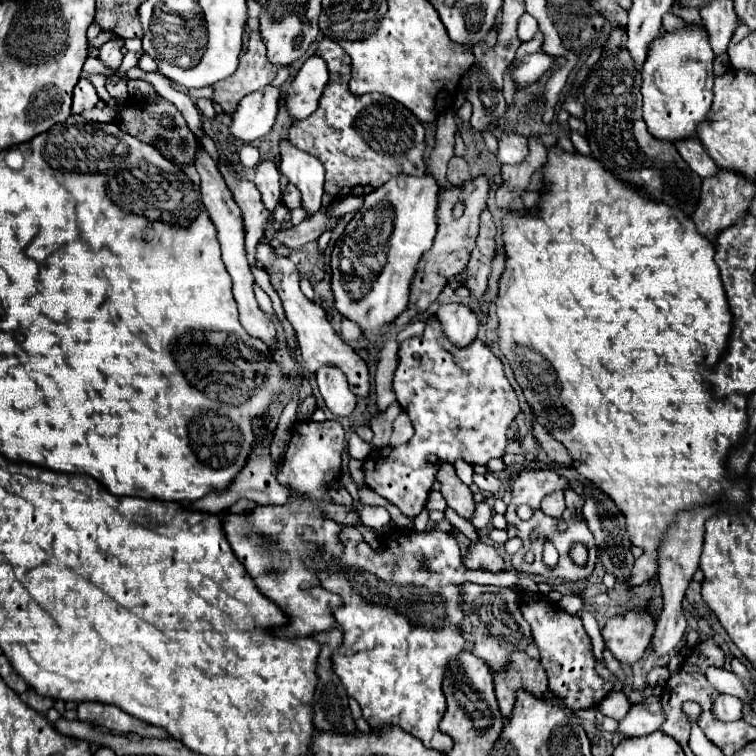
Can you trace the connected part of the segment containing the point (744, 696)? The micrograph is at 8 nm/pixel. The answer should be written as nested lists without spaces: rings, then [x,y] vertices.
[[[710,667],[706,669],[706,677],[710,679],[710,683],[720,691],[720,693],[728,693],[728,695],[734,695],[738,697],[742,703],[746,705],[752,705],[752,697],[750,693],[746,691],[744,683],[728,669],[716,669],[716,667]]]

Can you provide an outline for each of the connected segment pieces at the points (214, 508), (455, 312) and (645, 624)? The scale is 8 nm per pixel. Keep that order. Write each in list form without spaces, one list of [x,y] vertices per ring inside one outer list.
[[[268,433],[266,445],[264,445],[262,449],[258,449],[258,459],[254,457],[254,461],[250,461],[250,465],[246,465],[246,469],[242,469],[242,471],[236,475],[236,479],[230,483],[230,487],[228,487],[226,491],[210,493],[208,497],[202,497],[202,501],[194,501],[194,503],[192,503],[192,505],[188,505],[188,507],[192,507],[192,509],[204,509],[206,513],[222,513],[222,511],[226,511],[230,505],[234,505],[240,497],[252,499],[252,501],[256,501],[258,505],[278,505],[278,507],[288,505],[288,499],[290,499],[290,495],[292,495],[292,489],[290,489],[290,487],[286,487],[286,485],[280,485],[280,483],[276,481],[276,473],[278,473],[278,469],[274,467],[274,461],[270,459],[270,439],[272,439],[272,433]]]
[[[450,303],[438,307],[438,311],[432,313],[434,319],[442,325],[444,337],[454,345],[454,347],[466,347],[476,339],[476,331],[480,327],[480,319],[476,313],[472,313],[470,307]]]
[[[632,609],[616,615],[602,627],[606,647],[620,665],[634,665],[642,659],[654,633],[654,617],[646,609]]]

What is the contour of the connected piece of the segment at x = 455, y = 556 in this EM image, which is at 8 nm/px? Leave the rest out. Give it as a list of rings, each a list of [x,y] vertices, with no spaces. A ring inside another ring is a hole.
[[[344,527],[338,537],[344,545],[340,565],[318,573],[322,587],[338,593],[344,603],[342,607],[334,609],[334,619],[342,629],[342,645],[330,655],[332,671],[342,681],[346,693],[358,701],[362,717],[370,727],[380,727],[382,723],[400,725],[404,731],[418,737],[426,747],[448,753],[452,749],[452,739],[438,729],[442,713],[446,711],[442,679],[450,657],[456,657],[462,649],[470,651],[470,645],[466,645],[458,633],[458,621],[462,619],[462,609],[458,603],[460,585],[483,579],[485,585],[513,587],[520,580],[520,572],[513,569],[498,575],[466,569],[460,561],[456,539],[440,529],[422,533],[414,529],[390,529],[382,537],[380,553],[374,553],[364,539],[358,539],[362,533],[356,527]]]

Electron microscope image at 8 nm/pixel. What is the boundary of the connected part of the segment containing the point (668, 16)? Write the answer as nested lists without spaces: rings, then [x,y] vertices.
[[[668,12],[662,18],[662,26],[666,31],[676,31],[686,26],[686,22],[680,17]]]

